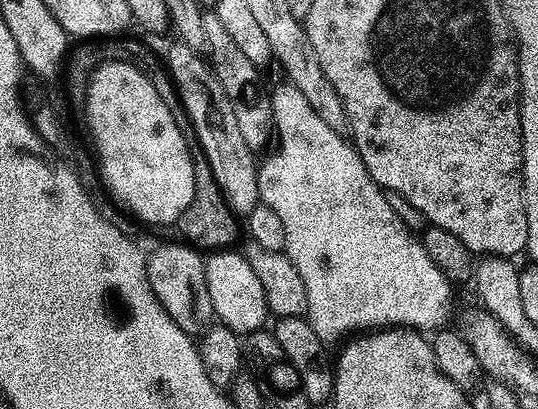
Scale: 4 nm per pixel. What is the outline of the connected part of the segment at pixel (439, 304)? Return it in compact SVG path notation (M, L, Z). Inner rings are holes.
M283 82L276 92L270 93L271 109L275 112L275 130L277 133L277 144L279 140L279 153L267 161L259 164L259 198L262 204L269 206L281 217L281 223L285 225L285 242L287 257L297 266L297 274L301 274L301 279L305 281L305 294L307 295L306 320L311 323L313 330L317 330L317 338L321 338L324 344L334 345L334 340L342 341L344 338L354 337L356 334L367 334L372 330L386 330L389 328L405 328L408 330L418 330L423 334L431 334L442 329L447 320L447 311L451 308L451 291L453 285L450 280L433 266L433 258L425 254L422 239L393 214L393 206L389 206L387 192L373 182L369 170L365 170L365 162L361 162L359 153L355 151L354 143L348 142L340 133L329 130L321 118L305 102L305 94L297 90L290 82Z

